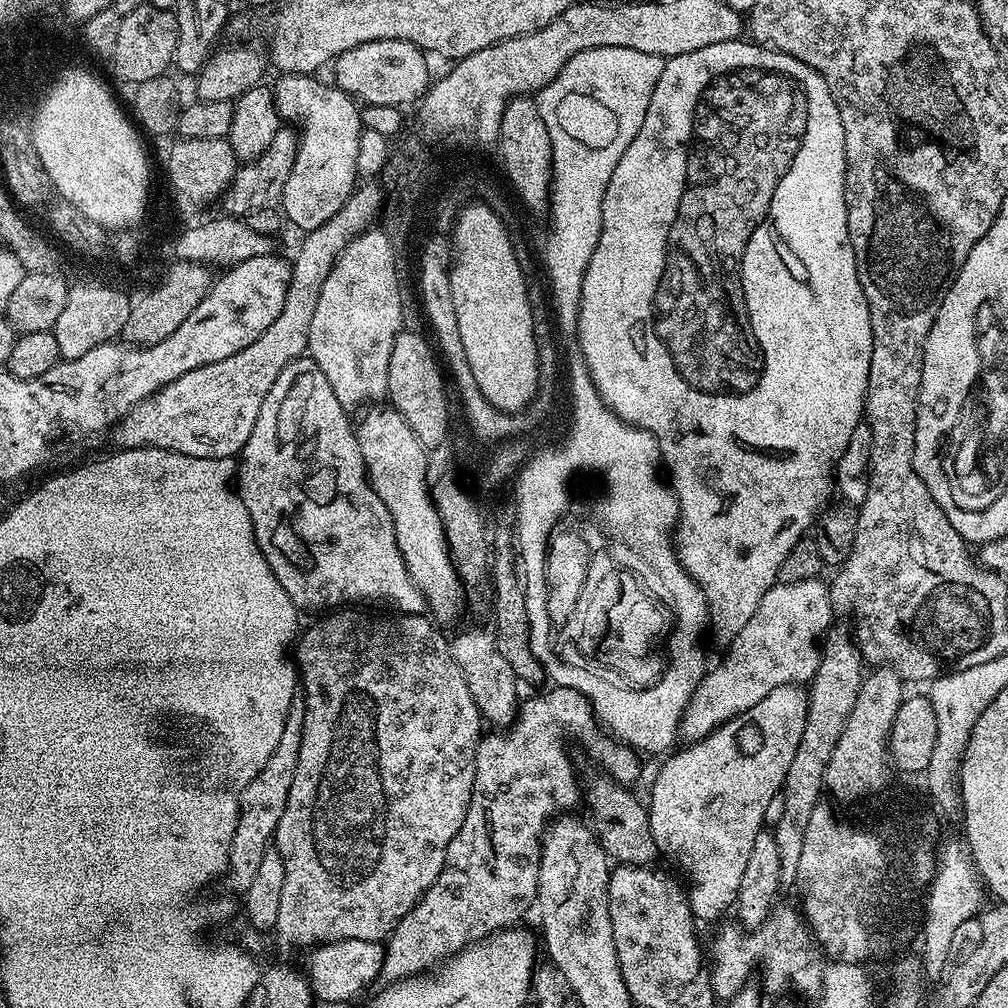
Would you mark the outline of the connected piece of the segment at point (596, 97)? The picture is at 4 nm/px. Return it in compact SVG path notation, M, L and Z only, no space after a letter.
M618 46L586 50L582 54L574 54L574 58L562 66L558 78L554 78L554 82L550 82L535 97L552 147L552 233L544 244L544 264L548 267L548 280L552 283L551 299L556 299L555 319L560 319L561 326L568 330L575 329L586 266L602 234L602 198L606 194L606 186L610 186L610 174L614 174L618 158L626 154L626 146L634 142L634 134L642 130L646 106L650 106L650 94L654 94L654 86L658 86L658 78L662 78L664 62L665 57Z

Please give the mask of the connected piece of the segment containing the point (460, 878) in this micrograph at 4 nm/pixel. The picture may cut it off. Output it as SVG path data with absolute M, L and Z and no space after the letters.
M552 688L545 696L536 696L533 700L528 700L519 705L515 720L512 721L507 730L492 730L481 735L480 745L476 747L476 761L474 762L474 790L470 798L470 806L466 810L466 818L462 822L462 826L458 830L458 834L454 834L454 838L450 842L450 846L446 850L446 858L442 870L438 874L438 878L426 890L426 894L422 894L422 898L410 910L410 914L406 914L406 918L402 918L397 924L396 929L392 931L391 936L387 937L384 944L384 965L380 971L380 976L388 982L405 980L409 976L418 976L427 973L429 970L435 969L444 963L445 960L451 958L456 952L461 952L464 948L469 948L471 944L477 944L480 940L484 940L487 936L492 936L495 932L503 932L505 928L513 927L517 923L516 920L529 907L530 909L536 903L536 891L538 890L538 866L540 865L540 841L544 838L544 830L548 827L550 821L561 815L568 814L573 811L572 807L576 803L581 803L582 788L576 785L576 776L572 773L572 764L568 761L568 752L564 749L564 732L568 736L573 736L576 740L588 744L588 748L592 751L592 756L597 760L599 767L607 772L613 780L625 786L632 786L636 779L640 776L640 760L636 749L629 748L627 744L621 744L615 739L609 738L607 735L596 736L596 728L598 729L598 721L594 715L589 697L584 697L576 688Z

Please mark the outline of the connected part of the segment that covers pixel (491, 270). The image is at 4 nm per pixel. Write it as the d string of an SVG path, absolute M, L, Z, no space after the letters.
M483 202L469 203L461 207L454 225L456 229L450 235L454 255L452 268L448 273L454 314L458 314L458 335L462 338L462 346L466 346L466 362L470 362L470 370L474 373L474 382L478 382L478 390L482 390L482 394L495 408L510 413L523 412L534 399L539 386L534 318L527 294L529 281L525 280L522 270L519 269L507 226L500 221L494 209Z

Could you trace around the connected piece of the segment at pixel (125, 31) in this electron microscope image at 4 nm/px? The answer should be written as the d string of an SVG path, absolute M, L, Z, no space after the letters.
M143 4L138 10L121 16L118 39L110 54L112 72L127 86L150 82L150 78L165 75L173 67L178 46L178 22L175 11Z

